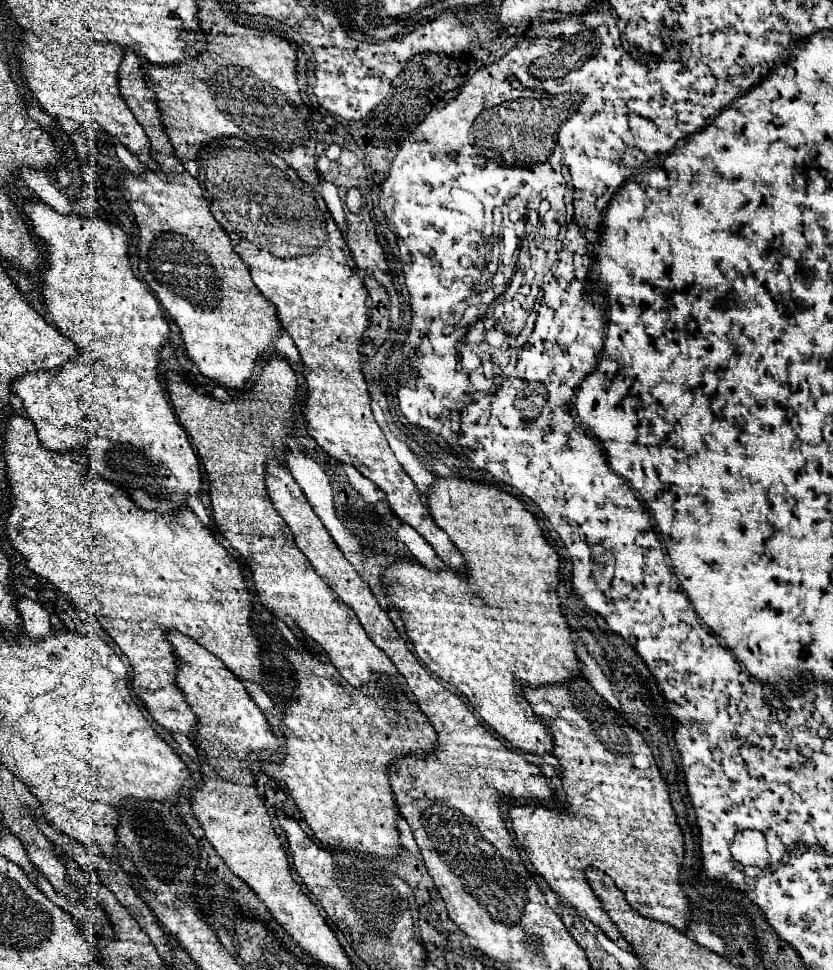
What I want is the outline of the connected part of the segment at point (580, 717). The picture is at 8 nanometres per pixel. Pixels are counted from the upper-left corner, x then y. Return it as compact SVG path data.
M575 677L573 681L567 681L563 685L525 687L523 695L527 703L531 703L533 713L541 719L541 723L553 737L551 755L559 761L557 775L561 777L567 795L565 807L515 805L509 809L515 837L527 851L537 873L545 877L545 881L561 901L585 913L613 943L627 951L631 951L629 943L621 937L599 901L589 901L595 899L595 895L589 895L593 891L589 891L589 883L585 879L587 867L603 869L625 893L625 899L637 913L649 919L661 919L663 923L669 923L683 931L689 921L689 899L677 881L683 857L683 835L669 801L669 787L661 777L651 749L647 747L641 733L637 733L617 709L609 707L609 703L599 697L583 677Z

